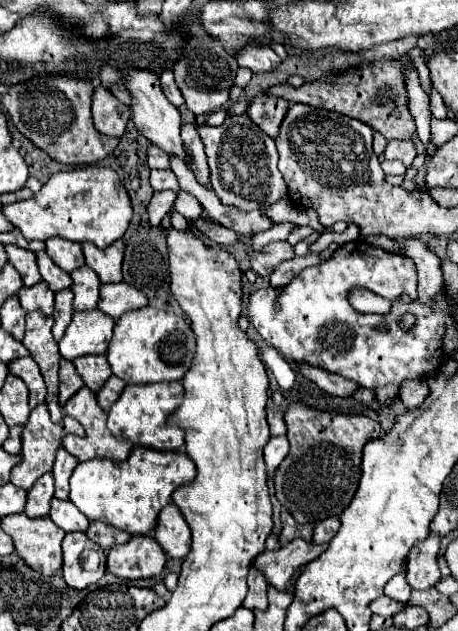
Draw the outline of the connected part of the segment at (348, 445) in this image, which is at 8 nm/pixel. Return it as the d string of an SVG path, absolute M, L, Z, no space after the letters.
M301 401L291 403L285 411L289 455L275 471L275 497L293 515L297 523L317 523L327 517L339 517L341 511L351 503L361 477L361 453L367 441L381 435L377 421L365 415L339 415L329 411L315 411L305 407Z

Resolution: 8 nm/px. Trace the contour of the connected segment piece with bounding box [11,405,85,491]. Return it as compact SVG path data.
M39 405L31 411L29 421L23 429L21 435L21 463L11 471L11 483L17 487L23 487L25 491L29 491L33 487L33 483L47 471L51 471L53 461L55 461L55 451L61 447L61 441L65 435L85 435L85 429L79 421L75 421L73 417L63 417L59 423L53 423L49 417L49 411L45 405Z

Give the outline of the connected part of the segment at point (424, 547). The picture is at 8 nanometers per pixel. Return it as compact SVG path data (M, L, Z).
M429 535L423 543L417 543L407 561L407 583L413 589L431 589L439 581L437 567L439 535Z

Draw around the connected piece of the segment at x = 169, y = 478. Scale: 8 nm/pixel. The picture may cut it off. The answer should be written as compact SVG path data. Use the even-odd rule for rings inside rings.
M133 447L125 461L91 459L75 467L69 499L89 521L115 525L131 535L149 535L155 529L159 511L171 501L175 489L193 483L195 463L183 451L155 451Z

